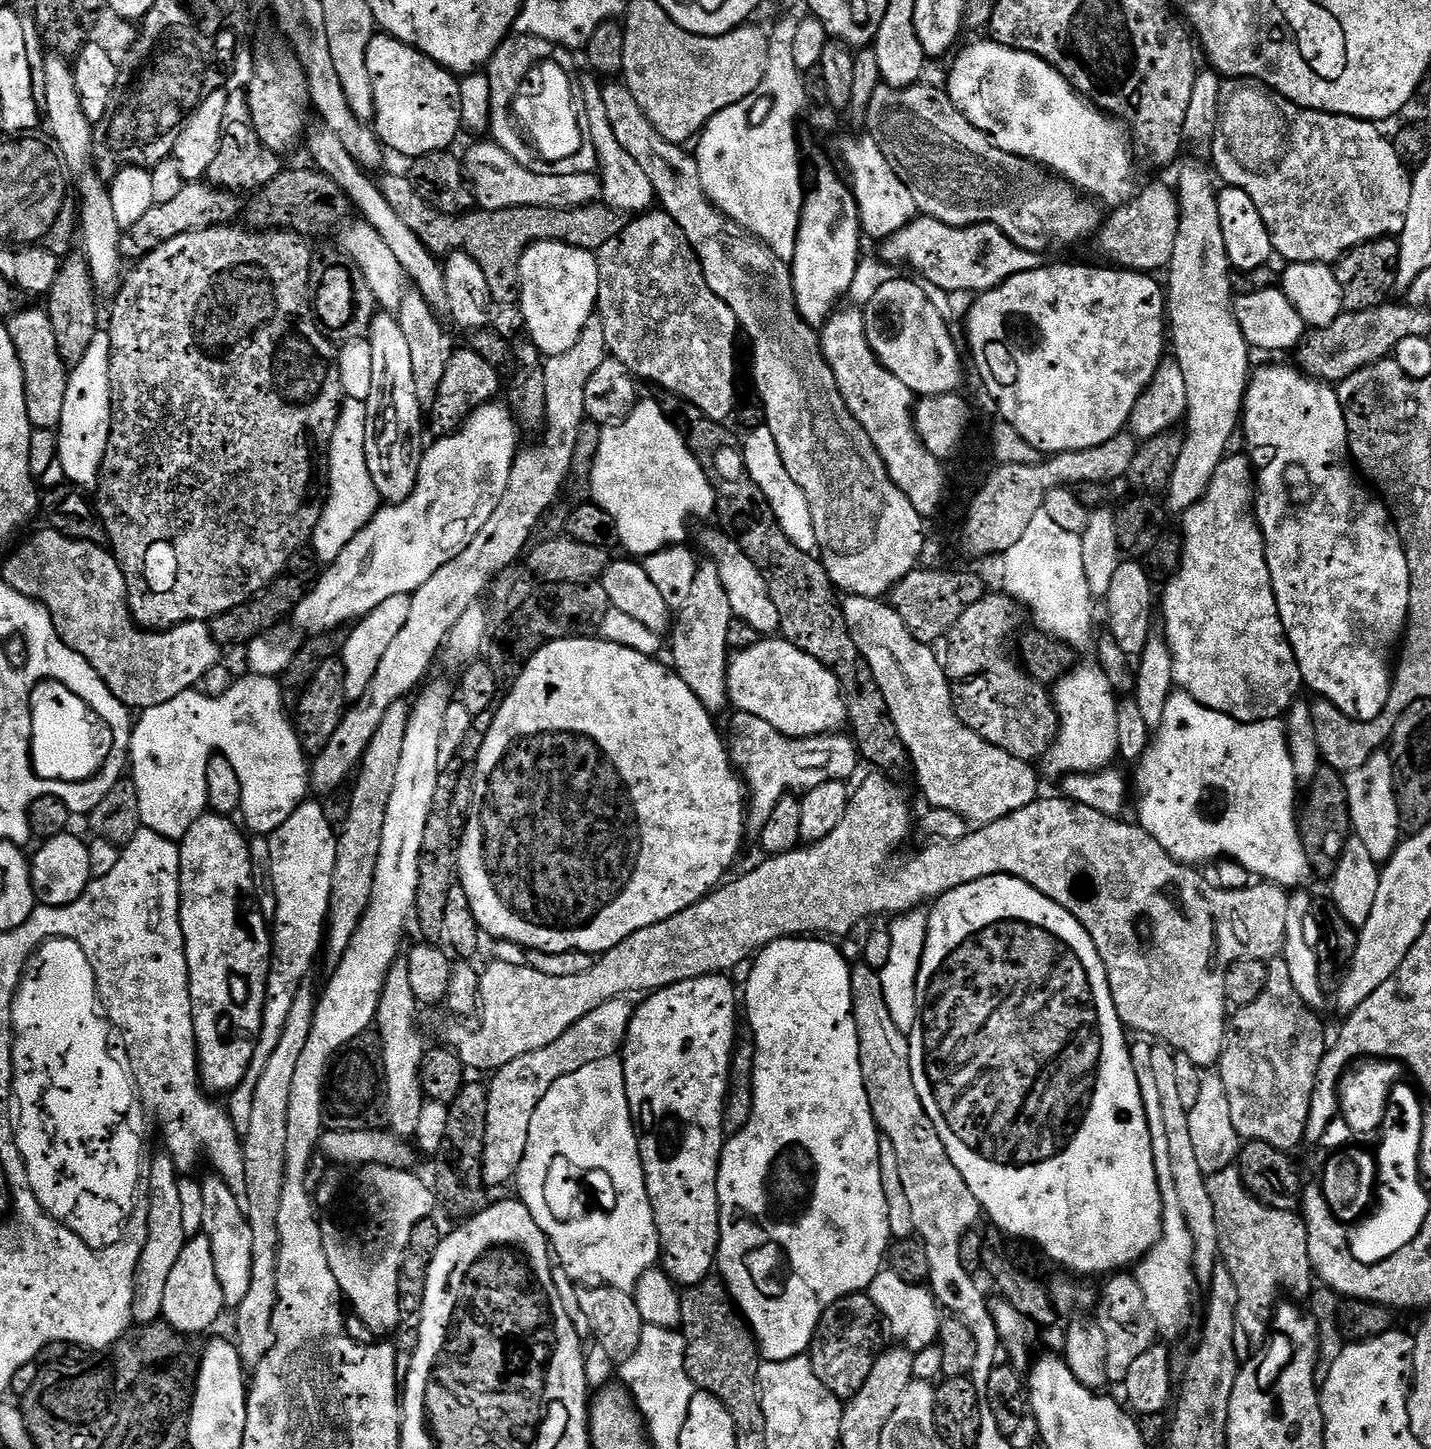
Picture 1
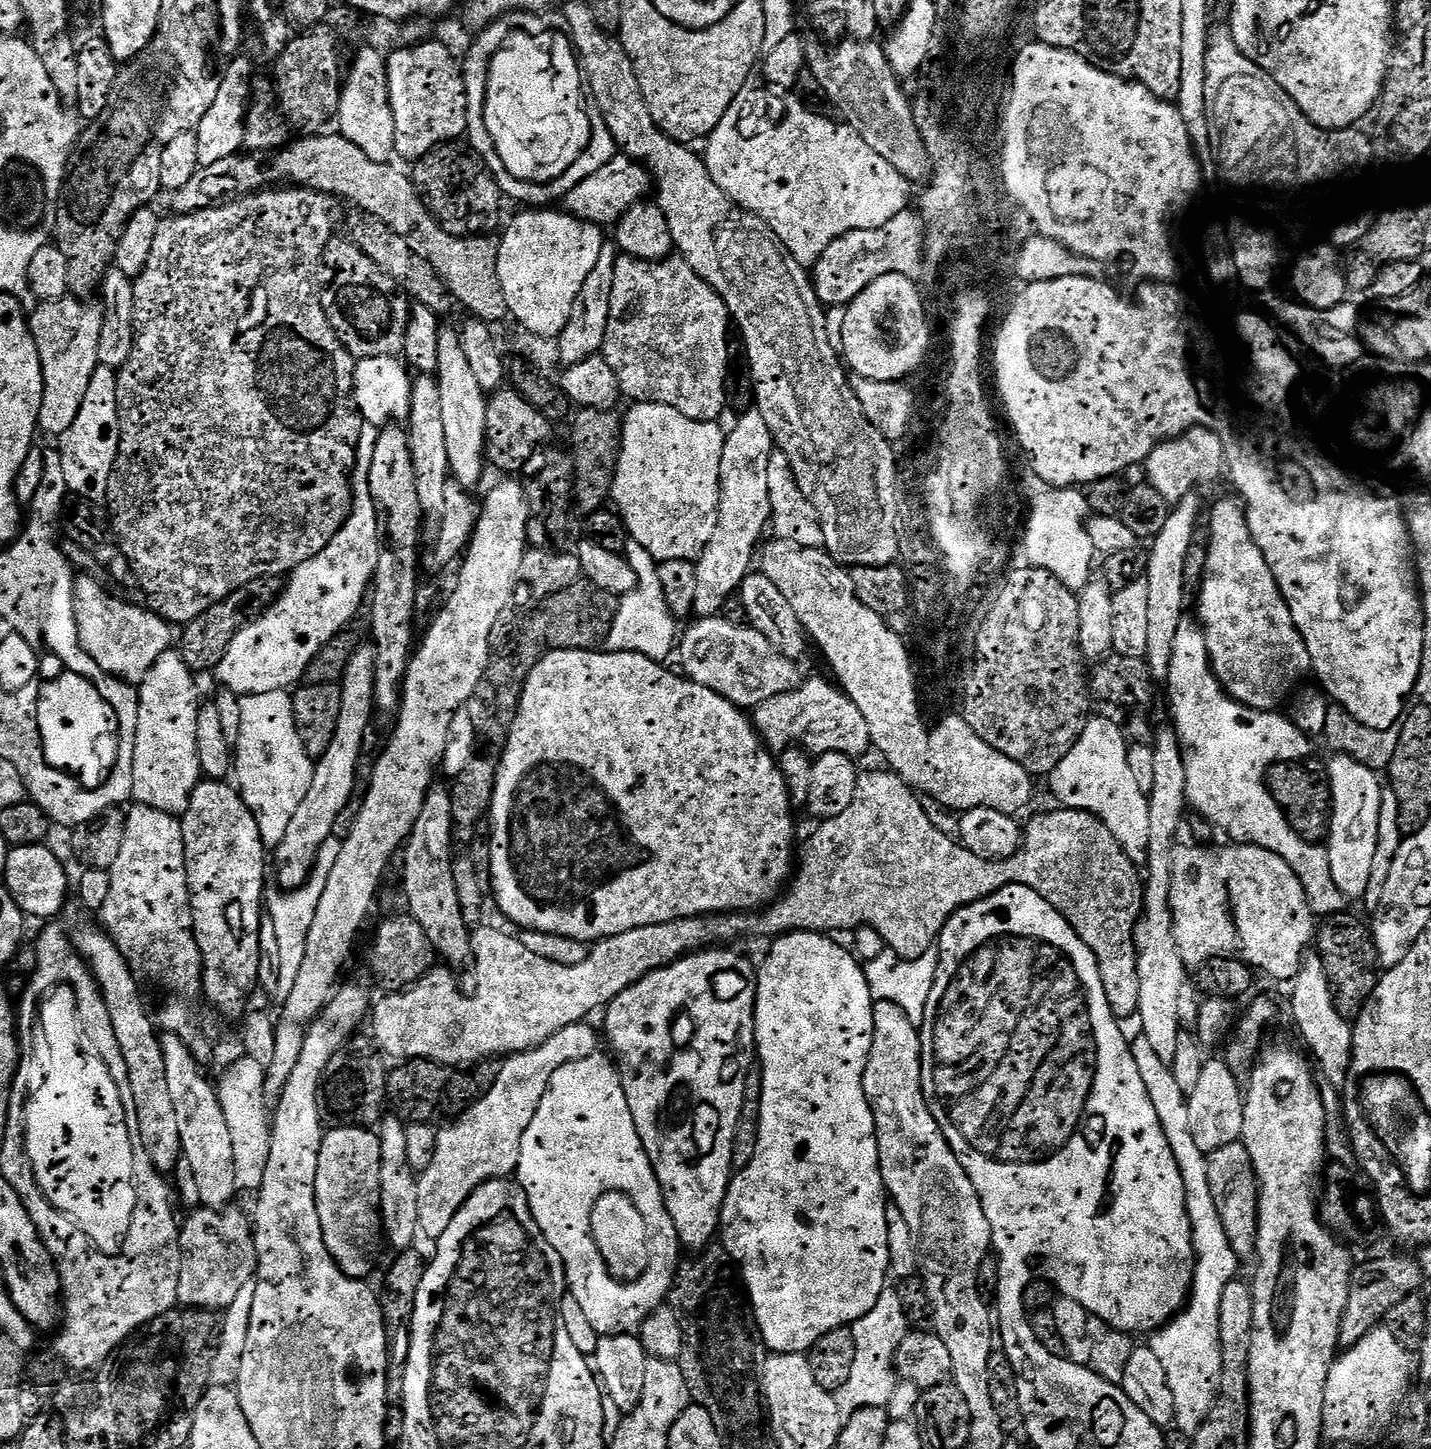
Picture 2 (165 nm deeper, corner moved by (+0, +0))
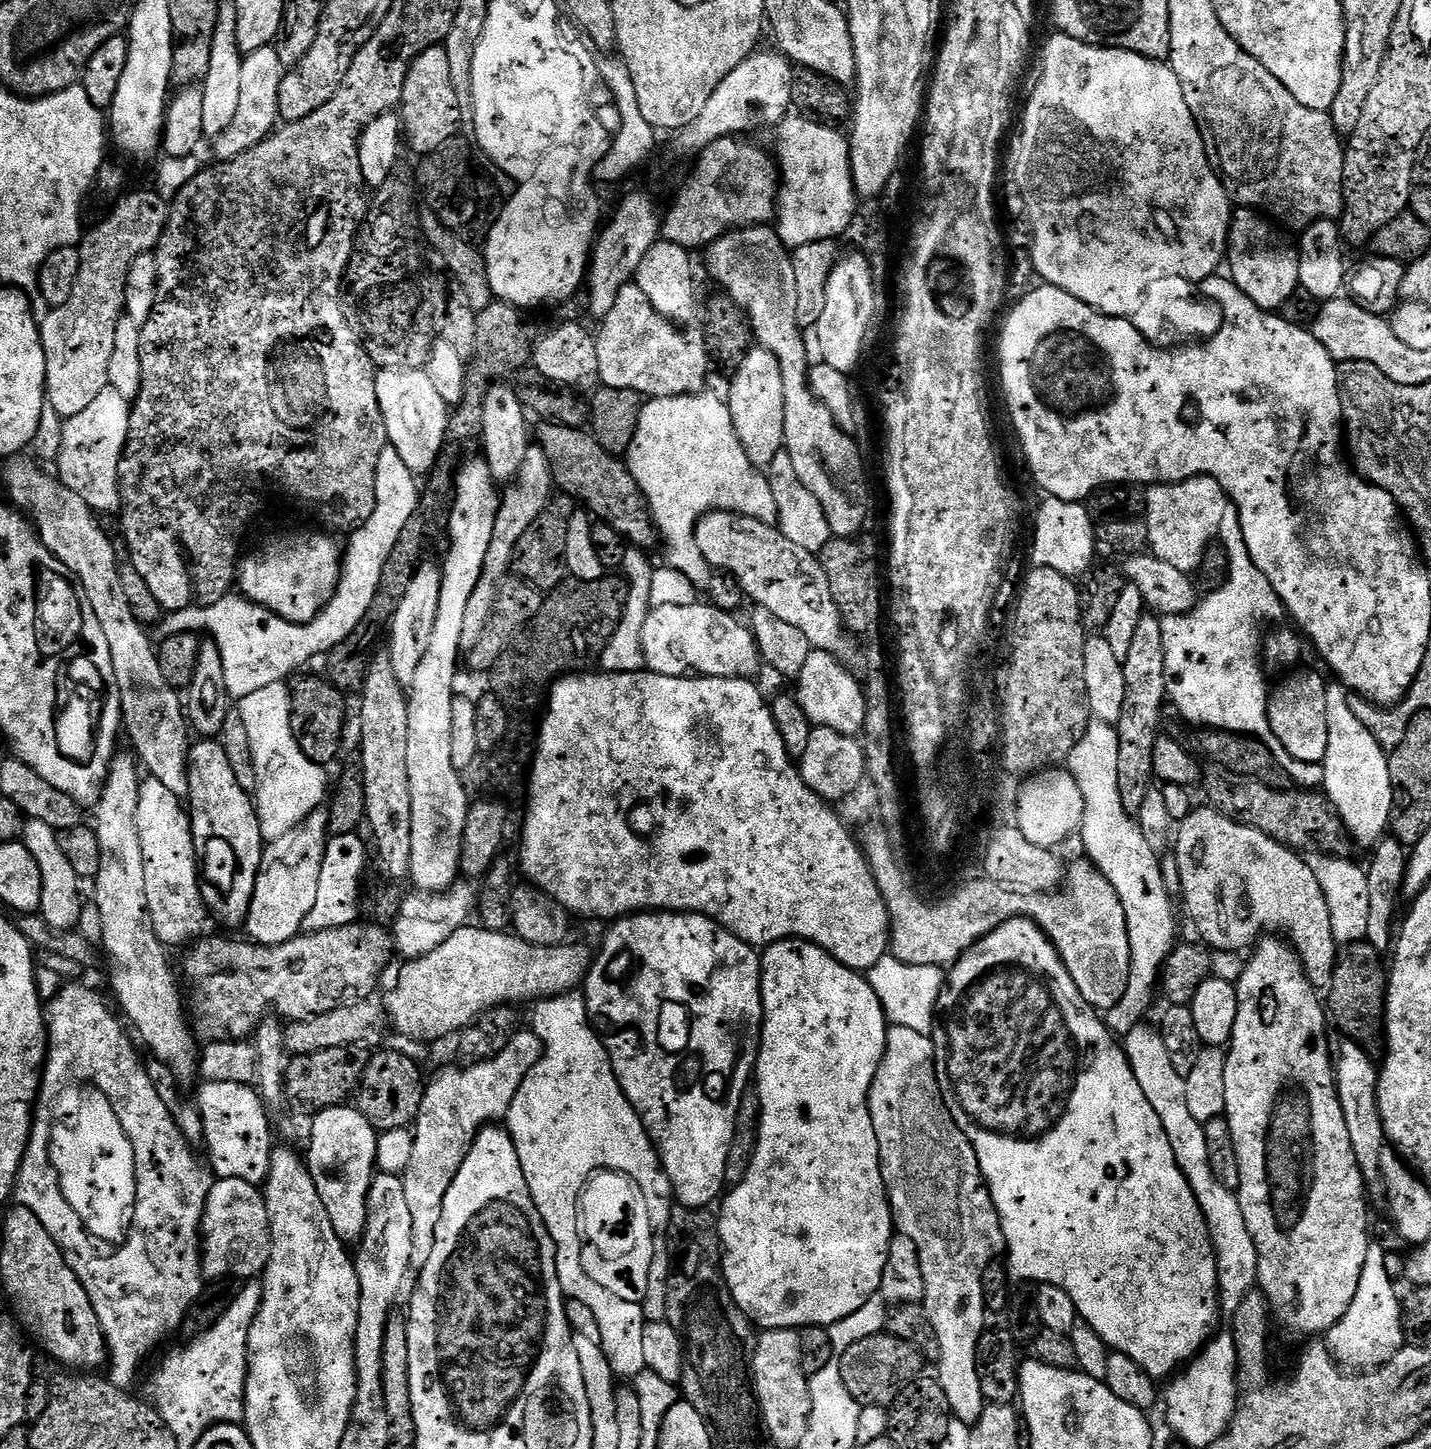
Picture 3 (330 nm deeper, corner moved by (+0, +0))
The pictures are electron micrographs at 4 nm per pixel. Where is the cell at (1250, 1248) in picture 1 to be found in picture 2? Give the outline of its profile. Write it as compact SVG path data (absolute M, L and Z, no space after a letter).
M1240 1140L1224 1146L1218 1146L1207 1153L1210 1194L1214 1197L1214 1206L1218 1208L1218 1218L1226 1229L1226 1238L1234 1246L1234 1254L1241 1258L1251 1257L1256 1250L1256 1231L1260 1213L1260 1187L1256 1181L1256 1171L1250 1162L1250 1154Z

